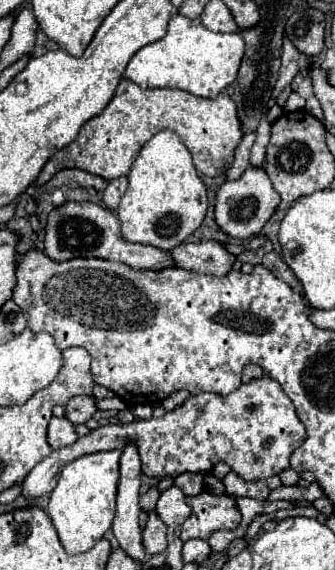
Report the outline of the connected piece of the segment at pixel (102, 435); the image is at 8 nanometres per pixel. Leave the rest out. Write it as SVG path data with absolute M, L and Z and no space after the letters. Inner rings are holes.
M260 377L258 381L242 383L234 393L228 393L228 395L220 395L220 393L192 395L180 407L168 411L162 417L152 417L152 419L144 419L144 421L136 419L134 423L128 423L128 425L118 423L118 425L98 427L98 429L90 431L88 435L78 437L76 443L62 447L62 449L56 449L46 459L42 459L30 471L30 475L24 479L22 495L26 495L26 497L46 495L54 489L54 485L58 483L58 473L70 461L76 461L78 457L88 455L88 453L96 453L96 451L124 449L126 443L130 443L130 441L138 441L138 455L142 461L142 473L148 477L176 479L182 473L210 473L214 469L214 465L218 465L218 461L224 461L240 479L260 481L260 479L268 479L272 475L280 475L284 469L290 469L290 455L298 449L298 445L302 445L302 441L306 441L306 429L300 423L300 419L294 411L294 405L286 397L282 387L272 377Z

